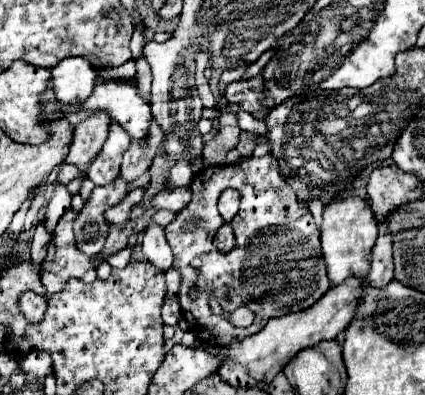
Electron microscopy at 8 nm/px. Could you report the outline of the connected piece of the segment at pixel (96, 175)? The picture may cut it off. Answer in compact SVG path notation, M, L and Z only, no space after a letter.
M110 124L108 140L106 140L104 148L100 150L100 154L96 156L96 160L92 162L92 166L88 170L88 178L96 186L110 184L120 172L122 154L128 150L128 146L130 146L128 134L124 134L124 130L120 130L120 126Z

